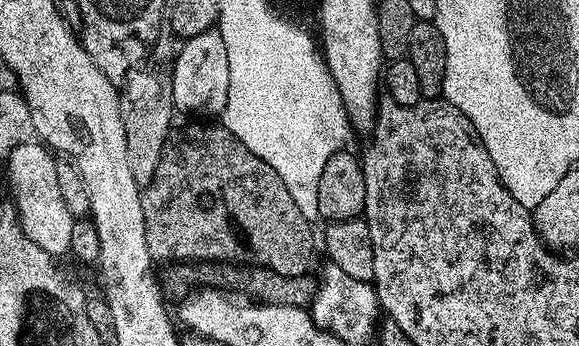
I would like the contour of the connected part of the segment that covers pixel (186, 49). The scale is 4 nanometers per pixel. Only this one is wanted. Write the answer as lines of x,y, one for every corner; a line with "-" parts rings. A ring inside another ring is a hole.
215,28
184,41
172,61
169,73
170,88
176,109
217,114
225,108
227,89
230,85
230,62
227,59
227,48
223,38

